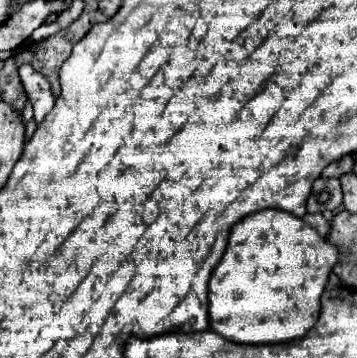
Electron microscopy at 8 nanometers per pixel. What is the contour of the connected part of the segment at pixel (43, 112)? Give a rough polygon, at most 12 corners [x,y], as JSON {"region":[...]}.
{"region":[[29,64],[19,68],[23,88],[41,124],[55,104],[49,82]]}

